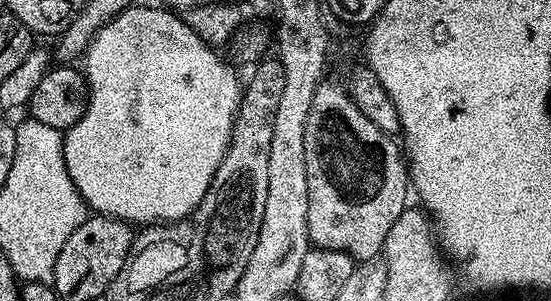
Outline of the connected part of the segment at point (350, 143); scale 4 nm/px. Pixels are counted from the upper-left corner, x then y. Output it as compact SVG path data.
M322 81L317 86L315 101L311 101L311 113L307 113L307 129L303 133L303 149L307 157L307 229L309 230L309 242L313 247L322 247L332 251L347 251L354 261L373 261L380 256L383 245L387 241L387 233L391 233L391 225L395 225L395 221L399 221L399 217L407 209L405 198L411 195L407 163L403 158L403 151L398 140L394 136L382 133L379 125L367 121L367 117L363 117L357 103L350 97L348 90L342 84L340 87L337 83L329 82Z

